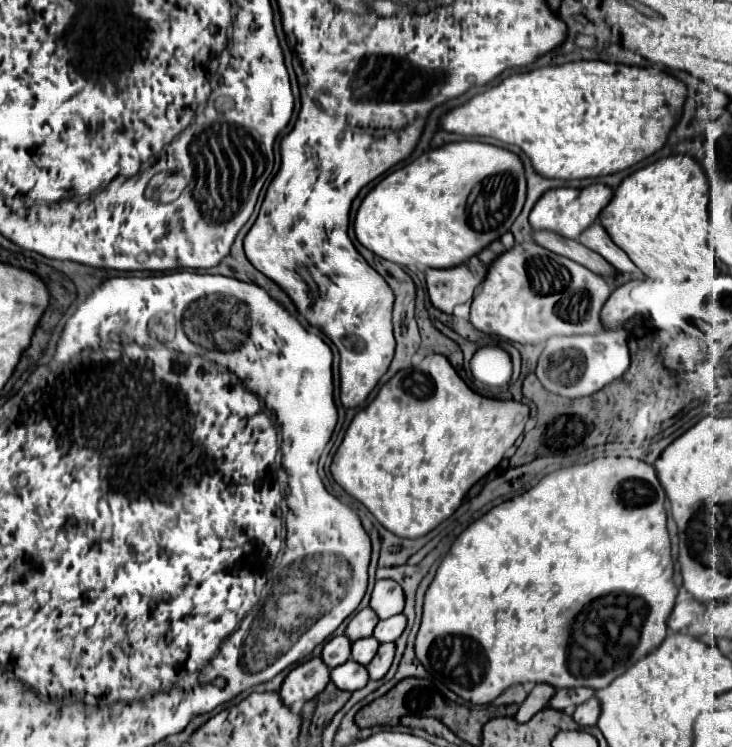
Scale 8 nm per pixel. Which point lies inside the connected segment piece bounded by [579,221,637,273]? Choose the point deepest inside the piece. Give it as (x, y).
(596, 238)

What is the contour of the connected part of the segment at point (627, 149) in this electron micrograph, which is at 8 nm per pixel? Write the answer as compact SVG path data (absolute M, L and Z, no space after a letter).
M571 61L509 75L499 85L477 93L463 105L447 111L439 119L439 127L465 137L493 137L503 143L517 145L531 159L537 173L543 177L571 181L623 171L659 151L665 145L667 133L681 117L683 101L685 85L655 67L629 67L605 61Z

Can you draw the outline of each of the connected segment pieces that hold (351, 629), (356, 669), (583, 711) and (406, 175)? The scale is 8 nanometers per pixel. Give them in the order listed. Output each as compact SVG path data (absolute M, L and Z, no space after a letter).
M365 607L359 613L355 613L355 617L349 621L349 625L345 629L345 637L349 641L357 641L357 639L363 639L363 637L371 637L377 621L379 621L379 617L369 607Z
M347 661L345 665L331 671L331 681L335 683L337 689L357 691L357 689L367 685L369 675L367 675L367 669L363 665L357 665L355 661Z
M591 697L589 701L577 705L577 709L573 711L573 721L579 723L581 727L591 727L597 723L599 717L599 703L595 697Z
M479 141L447 143L427 151L411 165L389 173L371 189L355 215L355 235L363 247L401 267L453 267L511 229L521 213L525 189L523 163L515 153Z

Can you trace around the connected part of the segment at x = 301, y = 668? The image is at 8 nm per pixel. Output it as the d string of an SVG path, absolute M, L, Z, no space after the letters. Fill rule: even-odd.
M319 657L305 661L295 669L291 669L291 673L285 677L279 689L281 703L285 707L295 707L299 703L311 701L317 693L325 689L327 681L329 681L329 669Z

